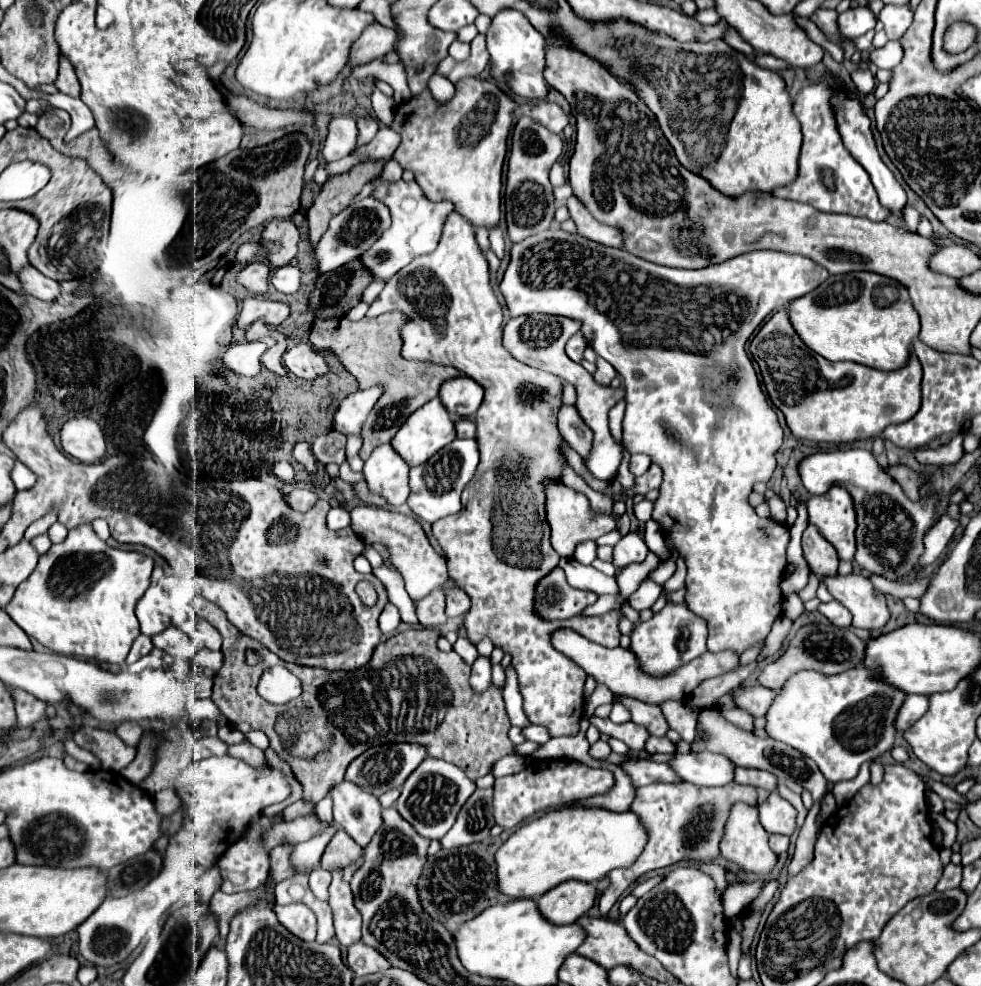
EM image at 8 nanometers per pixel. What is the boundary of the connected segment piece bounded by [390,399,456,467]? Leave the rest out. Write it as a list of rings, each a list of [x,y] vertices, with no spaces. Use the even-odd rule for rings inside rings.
[[[440,399],[428,401],[426,405],[422,405],[420,409],[416,409],[398,429],[398,433],[392,437],[390,445],[394,447],[396,453],[402,455],[402,459],[414,467],[414,465],[422,465],[422,461],[428,461],[430,455],[434,455],[438,449],[446,447],[450,441],[456,439],[456,431],[454,431],[454,421],[450,419],[448,411],[444,409],[444,405],[440,403]]]

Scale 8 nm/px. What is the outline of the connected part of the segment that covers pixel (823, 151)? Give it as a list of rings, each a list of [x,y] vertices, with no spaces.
[[[812,83],[802,87],[792,99],[792,111],[800,121],[804,135],[800,151],[800,171],[794,183],[776,189],[774,195],[808,203],[824,213],[848,213],[856,217],[868,217],[870,221],[884,221],[886,217],[890,217],[890,211],[880,205],[876,189],[864,167],[842,145],[834,107],[830,103],[832,93],[834,91],[826,83]]]

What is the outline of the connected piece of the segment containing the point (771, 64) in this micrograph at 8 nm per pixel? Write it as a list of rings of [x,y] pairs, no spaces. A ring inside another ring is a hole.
[[[756,55],[754,61],[760,65],[760,67],[766,67],[766,69],[786,69],[790,65],[786,65],[786,61],[780,61],[776,57],[770,57],[770,55]]]

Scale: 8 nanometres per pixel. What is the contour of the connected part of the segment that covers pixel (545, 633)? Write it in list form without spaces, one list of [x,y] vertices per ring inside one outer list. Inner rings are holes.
[[[456,211],[446,217],[434,253],[416,257],[388,279],[366,311],[366,317],[378,317],[388,311],[406,315],[406,323],[400,327],[402,357],[456,367],[482,385],[484,401],[482,409],[476,411],[480,463],[474,479],[462,491],[462,511],[452,525],[450,537],[446,541],[444,537],[438,539],[446,553],[448,569],[414,517],[358,505],[350,511],[350,527],[364,543],[386,547],[392,565],[402,575],[406,591],[414,601],[426,597],[436,585],[442,585],[450,573],[462,591],[448,593],[446,617],[466,613],[464,625],[472,643],[488,635],[494,645],[500,645],[512,655],[530,723],[544,725],[552,737],[576,735],[578,719],[582,717],[586,673],[552,647],[550,633],[566,627],[604,647],[618,647],[622,635],[618,623],[624,615],[612,611],[610,617],[572,617],[563,621],[542,621],[534,615],[534,585],[560,561],[550,545],[542,479],[560,477],[562,469],[560,433],[556,429],[556,413],[562,405],[562,379],[516,361],[504,349],[502,307],[490,285],[486,257],[476,243],[474,227]],[[512,463],[516,463],[516,469],[510,469]]]

